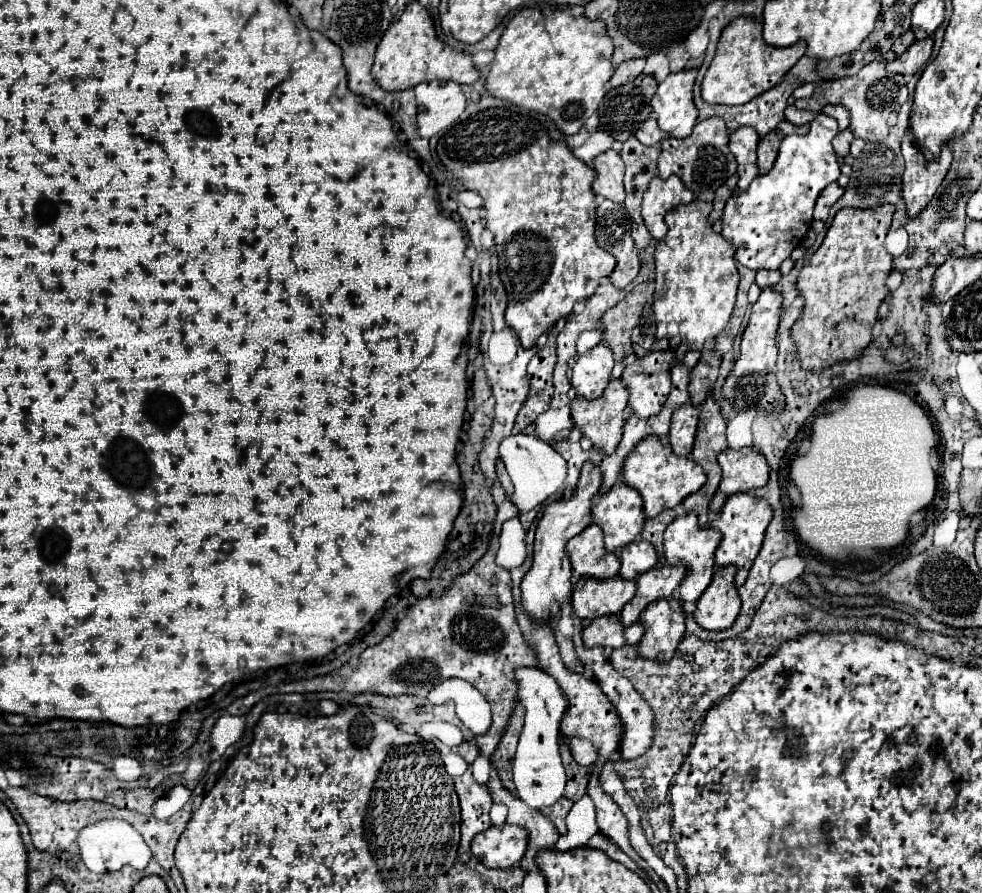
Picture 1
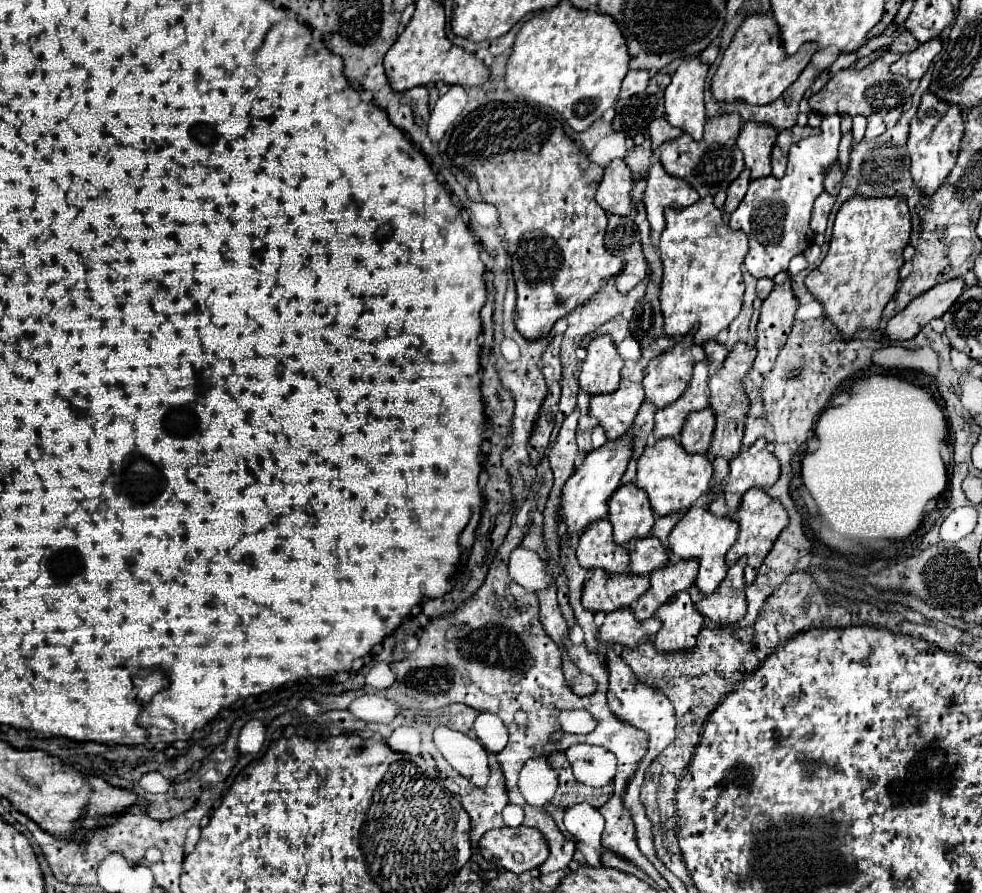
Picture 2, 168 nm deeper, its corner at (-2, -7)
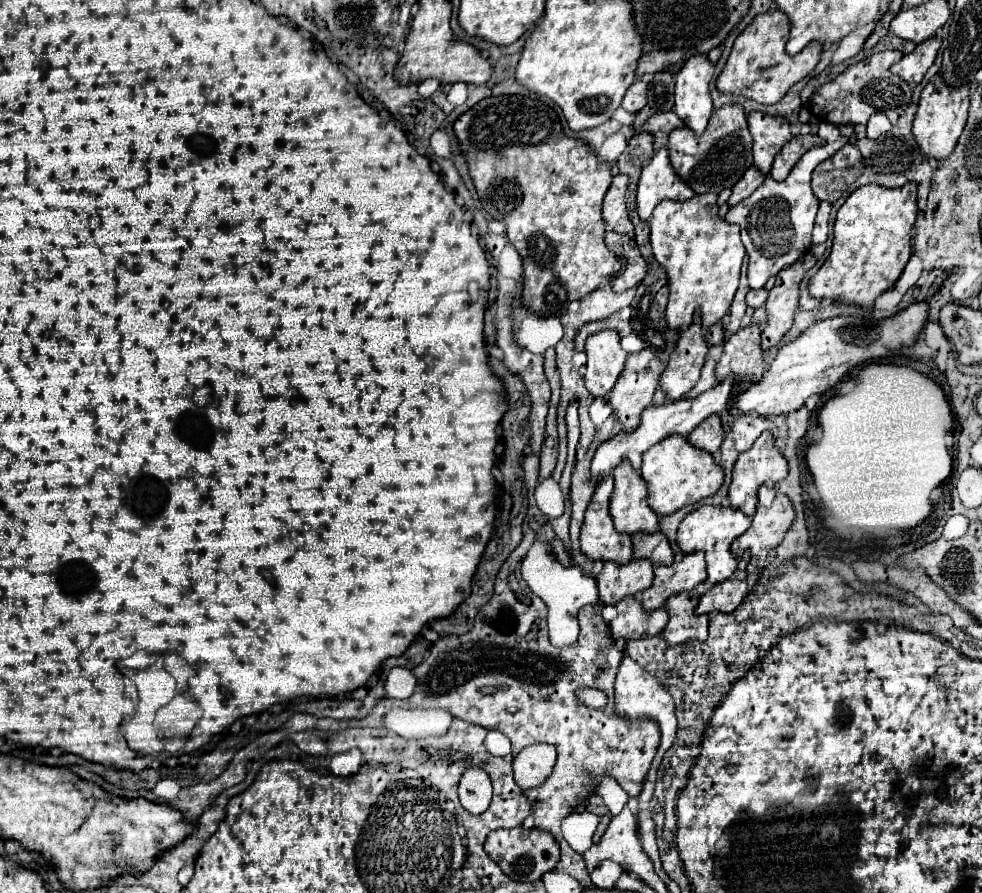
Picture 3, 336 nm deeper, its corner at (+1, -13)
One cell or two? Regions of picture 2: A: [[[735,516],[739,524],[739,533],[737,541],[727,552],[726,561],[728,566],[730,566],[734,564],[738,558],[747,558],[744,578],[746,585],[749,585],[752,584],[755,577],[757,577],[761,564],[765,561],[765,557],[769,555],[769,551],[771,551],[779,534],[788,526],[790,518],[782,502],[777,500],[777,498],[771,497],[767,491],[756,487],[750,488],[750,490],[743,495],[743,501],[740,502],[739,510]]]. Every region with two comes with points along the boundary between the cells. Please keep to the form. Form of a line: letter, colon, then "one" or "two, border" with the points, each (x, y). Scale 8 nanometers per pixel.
A: one

